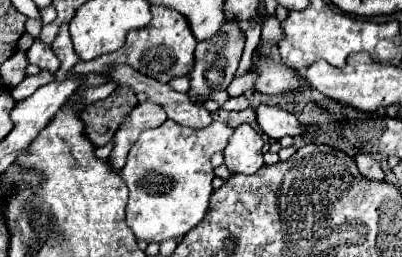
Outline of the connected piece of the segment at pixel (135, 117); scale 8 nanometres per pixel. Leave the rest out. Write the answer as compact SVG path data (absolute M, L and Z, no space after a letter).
M151 100L139 102L115 132L115 138L113 138L115 146L107 158L107 162L111 164L111 170L119 172L125 166L125 158L131 146L137 142L137 134L141 134L147 128L157 128L165 120L167 120L167 114L157 102L151 102Z

